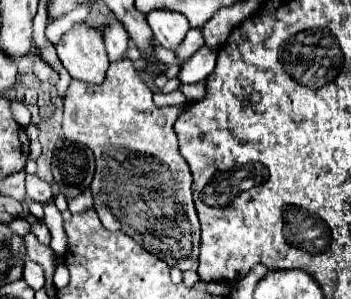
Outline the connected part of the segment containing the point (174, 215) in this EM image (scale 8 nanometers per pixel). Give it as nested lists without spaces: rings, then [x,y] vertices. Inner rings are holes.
[[[123,57],[109,65],[101,85],[87,85],[83,81],[71,79],[65,93],[63,133],[67,139],[85,143],[95,153],[97,171],[91,183],[91,193],[103,227],[109,231],[123,231],[125,235],[133,237],[145,251],[157,255],[171,267],[195,271],[199,263],[199,217],[193,205],[193,177],[187,169],[187,161],[183,161],[179,153],[179,143],[173,129],[177,115],[177,109],[159,109],[153,103],[153,93],[149,93],[149,87],[139,79],[133,61]]]

